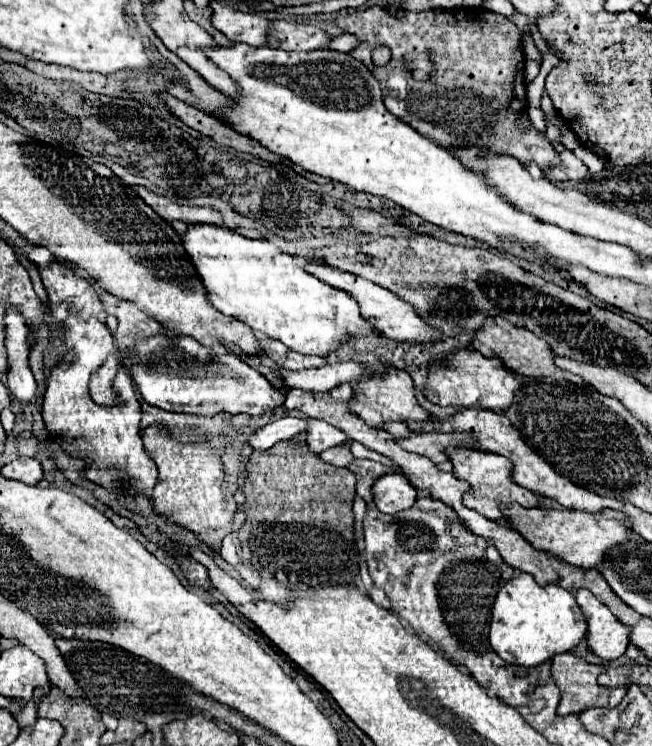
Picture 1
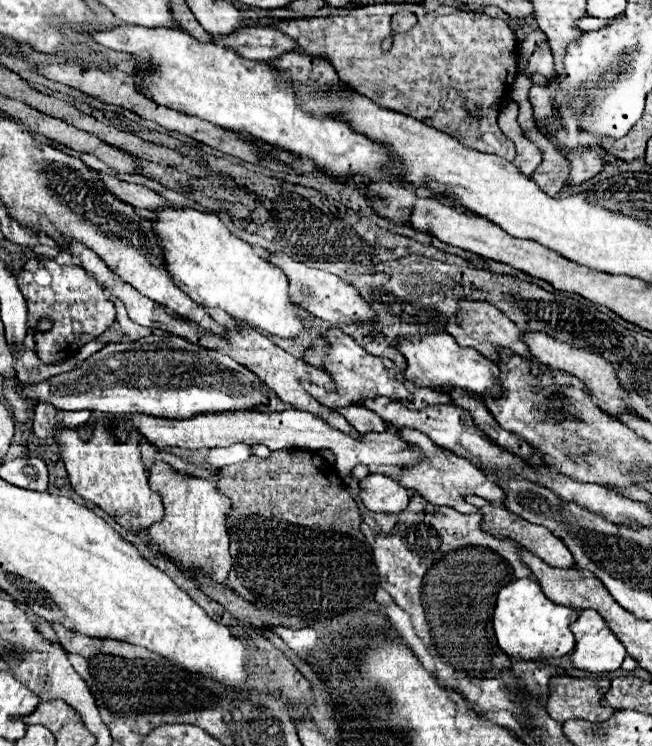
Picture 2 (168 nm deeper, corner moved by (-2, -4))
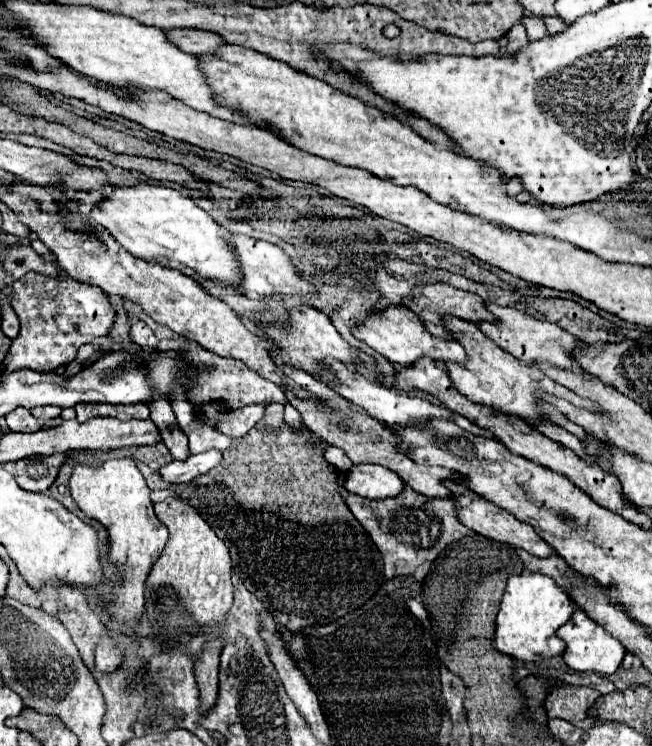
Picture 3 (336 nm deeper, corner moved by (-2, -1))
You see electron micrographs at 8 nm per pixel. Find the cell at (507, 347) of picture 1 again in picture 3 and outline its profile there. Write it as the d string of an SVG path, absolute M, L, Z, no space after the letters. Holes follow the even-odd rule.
M436 282L436 284L416 284L412 294L408 294L408 298L404 298L402 302L406 308L410 308L418 318L420 322L424 322L424 326L428 326L428 332L430 334L436 334L436 336L448 336L452 338L444 324L442 324L442 316L444 314L452 314L452 316L458 316L462 320L470 320L470 322L494 322L492 314L484 308L484 302L480 296L472 294L472 292L466 292L466 290L460 290L460 288L454 288L450 284L444 284L444 282Z

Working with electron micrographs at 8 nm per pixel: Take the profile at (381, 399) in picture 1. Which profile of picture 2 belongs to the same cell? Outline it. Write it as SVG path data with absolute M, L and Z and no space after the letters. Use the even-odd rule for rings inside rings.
M328 329L324 331L324 337L330 343L330 351L328 357L324 361L328 375L334 379L336 383L336 391L326 391L322 387L316 385L306 385L308 391L312 391L312 395L316 395L316 399L330 407L330 409L340 409L340 407L350 407L350 405L360 405L364 399L372 399L372 397L388 397L394 399L400 405L410 407L410 393L404 387L404 383L396 377L396 365L394 361L386 359L386 357L376 357L370 353L364 353L364 349L348 335L344 335L340 329Z

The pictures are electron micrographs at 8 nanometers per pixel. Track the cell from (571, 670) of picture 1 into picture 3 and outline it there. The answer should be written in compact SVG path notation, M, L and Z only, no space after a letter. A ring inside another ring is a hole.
M562 684L548 692L544 708L550 718L560 718L582 730L588 730L596 724L596 720L588 716L588 708L598 700L598 696L600 692L592 688Z

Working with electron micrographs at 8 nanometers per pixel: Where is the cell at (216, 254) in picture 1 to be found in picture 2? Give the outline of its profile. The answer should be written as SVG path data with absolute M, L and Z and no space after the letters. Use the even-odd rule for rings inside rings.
M158 209L154 231L164 249L166 267L174 283L204 309L222 309L238 323L280 339L296 339L304 333L310 313L292 301L288 277L272 265L260 249L232 235L216 213L196 209Z

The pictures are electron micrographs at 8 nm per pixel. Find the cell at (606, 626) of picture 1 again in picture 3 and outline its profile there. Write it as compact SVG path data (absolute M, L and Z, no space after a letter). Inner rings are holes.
M576 608L572 618L564 626L558 628L558 638L564 640L564 644L566 644L566 650L562 654L564 662L576 672L614 674L616 668L622 664L622 658L626 652L624 646L616 638L608 636L608 632L600 624L596 624L592 618L588 618L586 612L580 608Z

